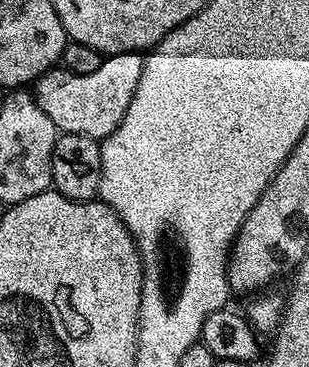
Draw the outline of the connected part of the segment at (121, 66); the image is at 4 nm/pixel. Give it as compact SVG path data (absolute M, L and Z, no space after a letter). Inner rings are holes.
M138 52L112 54L103 57L96 72L74 74L65 68L46 70L33 83L32 93L58 131L101 140L116 132L120 120L124 120L136 84L140 82L143 61L143 55Z

